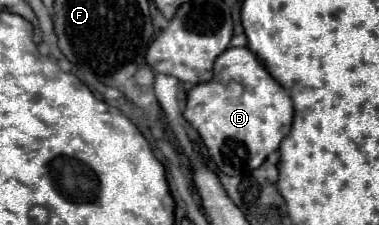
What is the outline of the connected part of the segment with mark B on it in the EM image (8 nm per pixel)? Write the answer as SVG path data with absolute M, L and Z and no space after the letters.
M231 46L215 60L213 80L187 94L183 116L199 132L211 162L223 174L237 176L259 168L279 148L293 124L293 102L249 48Z

